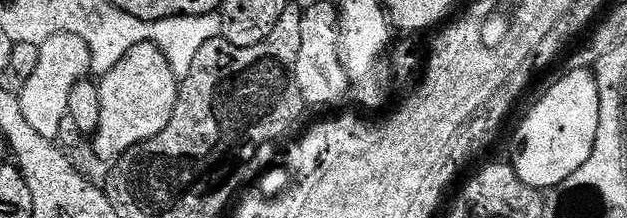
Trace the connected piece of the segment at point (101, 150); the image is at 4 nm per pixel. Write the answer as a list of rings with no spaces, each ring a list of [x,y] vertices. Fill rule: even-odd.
[[[133,45],[133,49],[129,49],[129,53],[125,53],[125,57],[121,57],[121,61],[117,61],[117,65],[113,65],[113,69],[98,80],[101,125],[93,136],[96,157],[110,165],[129,149],[157,137],[157,133],[169,125],[169,117],[173,117],[180,82],[165,53],[161,53],[157,45]]]

